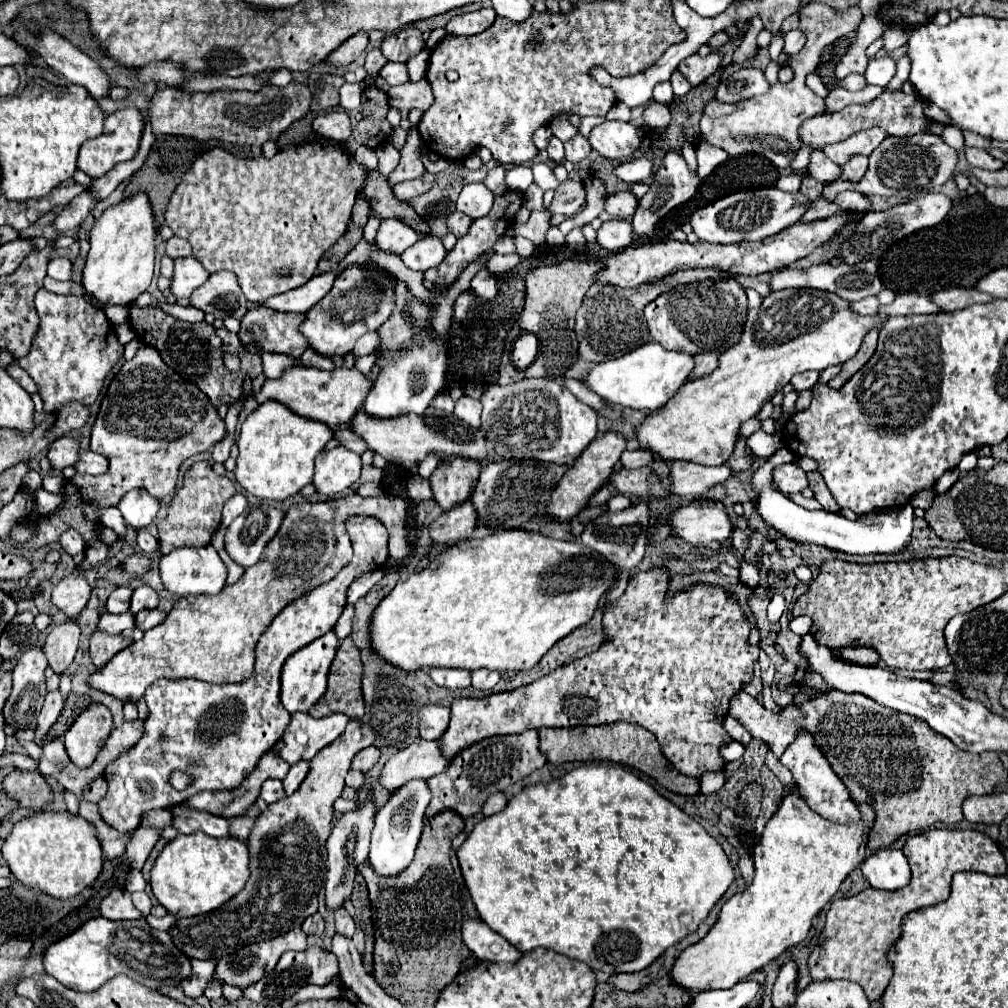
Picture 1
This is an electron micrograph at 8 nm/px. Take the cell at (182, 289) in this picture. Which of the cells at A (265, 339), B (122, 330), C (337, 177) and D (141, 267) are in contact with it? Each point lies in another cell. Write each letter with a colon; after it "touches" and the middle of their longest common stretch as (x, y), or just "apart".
A: apart
B: apart
C: touches (201, 263)
D: apart

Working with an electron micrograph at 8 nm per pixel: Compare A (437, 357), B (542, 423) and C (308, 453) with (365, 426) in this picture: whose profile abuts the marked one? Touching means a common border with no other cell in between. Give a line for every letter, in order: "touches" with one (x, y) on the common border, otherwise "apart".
A: touches (397, 415)
B: touches (484, 434)
C: apart

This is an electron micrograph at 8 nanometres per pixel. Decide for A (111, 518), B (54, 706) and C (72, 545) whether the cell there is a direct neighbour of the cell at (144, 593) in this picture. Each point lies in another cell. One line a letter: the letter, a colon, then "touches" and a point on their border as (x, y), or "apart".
A: apart
B: apart
C: apart

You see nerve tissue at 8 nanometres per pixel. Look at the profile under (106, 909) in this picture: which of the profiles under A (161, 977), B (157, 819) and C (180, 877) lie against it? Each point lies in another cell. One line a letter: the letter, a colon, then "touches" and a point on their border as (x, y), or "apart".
A: touches (119, 920)
B: apart
C: apart

